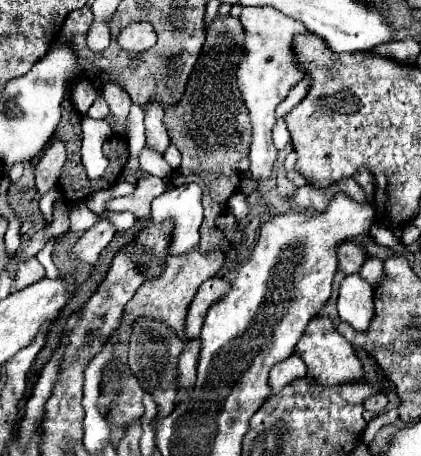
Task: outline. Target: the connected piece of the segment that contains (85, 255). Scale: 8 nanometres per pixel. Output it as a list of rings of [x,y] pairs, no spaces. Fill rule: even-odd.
[[[100,216],[100,220],[90,230],[86,230],[76,242],[76,246],[72,248],[72,258],[96,264],[100,252],[112,242],[114,236],[116,236],[116,226],[108,218]]]

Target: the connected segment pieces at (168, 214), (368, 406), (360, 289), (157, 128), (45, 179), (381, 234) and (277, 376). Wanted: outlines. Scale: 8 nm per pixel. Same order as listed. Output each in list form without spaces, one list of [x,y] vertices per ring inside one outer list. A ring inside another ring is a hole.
[[[184,184],[178,186],[170,192],[164,192],[162,196],[158,196],[152,202],[152,216],[158,222],[164,222],[168,218],[174,220],[174,232],[172,232],[172,246],[170,246],[170,254],[184,254],[192,248],[198,246],[200,240],[200,224],[204,220],[204,208],[202,208],[202,188],[198,184]]]
[[[374,394],[364,400],[363,406],[367,411],[372,411],[374,414],[380,414],[380,412],[384,412],[386,410],[386,404],[388,404],[388,398],[386,398],[386,394]]]
[[[352,274],[340,282],[340,296],[338,296],[338,314],[340,320],[348,322],[356,330],[366,330],[372,316],[374,288],[360,276]]]
[[[148,102],[142,106],[146,114],[146,146],[156,150],[160,154],[166,152],[170,146],[170,136],[164,126],[164,114],[166,110],[158,102]]]
[[[52,140],[44,148],[44,152],[42,152],[42,156],[34,168],[36,188],[40,190],[40,194],[44,194],[52,186],[56,186],[64,160],[66,160],[66,144],[62,140]]]
[[[374,222],[372,224],[372,230],[370,228],[370,234],[376,238],[376,242],[384,247],[393,249],[395,252],[400,252],[405,248],[405,244],[402,240],[398,240],[391,234],[392,232],[384,226],[380,226]]]
[[[292,354],[288,360],[282,360],[270,370],[270,396],[278,394],[286,384],[292,384],[292,380],[306,376],[306,364],[300,360],[300,356]]]

